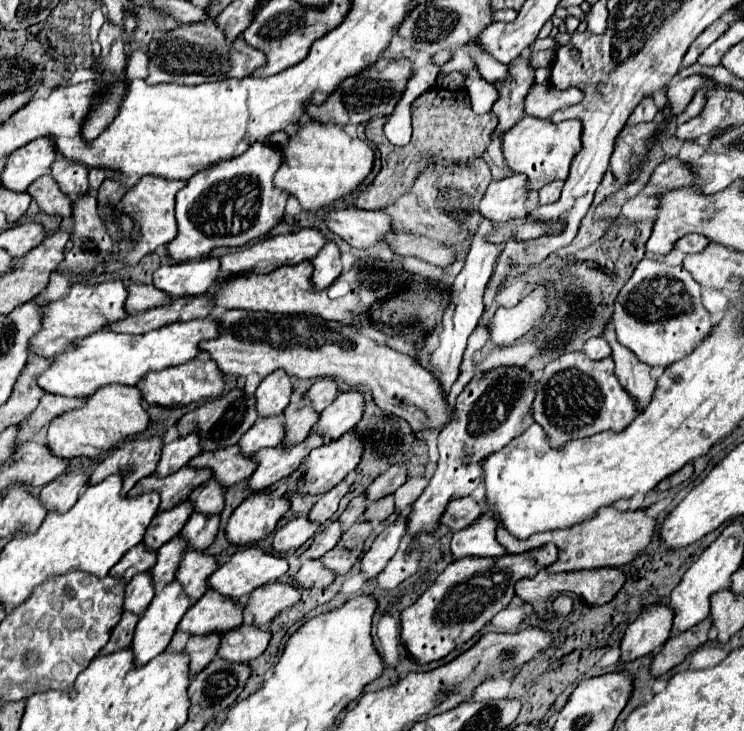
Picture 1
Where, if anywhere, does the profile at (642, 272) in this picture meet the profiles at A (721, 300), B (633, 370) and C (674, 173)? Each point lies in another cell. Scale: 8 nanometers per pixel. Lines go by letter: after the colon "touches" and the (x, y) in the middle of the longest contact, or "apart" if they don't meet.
A: touches (702, 303)
B: touches (628, 347)
C: apart

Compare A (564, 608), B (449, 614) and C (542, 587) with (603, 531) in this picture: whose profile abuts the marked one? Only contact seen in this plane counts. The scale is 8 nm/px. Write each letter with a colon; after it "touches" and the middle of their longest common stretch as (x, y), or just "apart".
A: apart
B: touches (537, 547)
C: touches (583, 569)

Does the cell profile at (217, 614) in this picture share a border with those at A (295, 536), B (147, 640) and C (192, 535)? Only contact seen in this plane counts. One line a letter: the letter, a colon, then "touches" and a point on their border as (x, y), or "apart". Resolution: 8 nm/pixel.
A: apart
B: touches (182, 616)
C: apart

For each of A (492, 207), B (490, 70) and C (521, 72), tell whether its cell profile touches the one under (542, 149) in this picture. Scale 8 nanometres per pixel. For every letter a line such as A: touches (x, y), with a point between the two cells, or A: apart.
A: touches (527, 179)
B: apart
C: touches (513, 126)

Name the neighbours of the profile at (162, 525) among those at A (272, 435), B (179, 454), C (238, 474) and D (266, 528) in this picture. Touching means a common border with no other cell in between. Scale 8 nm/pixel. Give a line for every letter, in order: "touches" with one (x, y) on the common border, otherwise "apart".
A: apart
B: apart
C: apart
D: apart

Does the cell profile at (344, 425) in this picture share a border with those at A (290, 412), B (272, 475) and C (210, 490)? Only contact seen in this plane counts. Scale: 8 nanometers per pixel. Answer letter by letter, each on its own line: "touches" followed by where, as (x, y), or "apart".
A: touches (315, 421)
B: touches (318, 435)
C: apart

